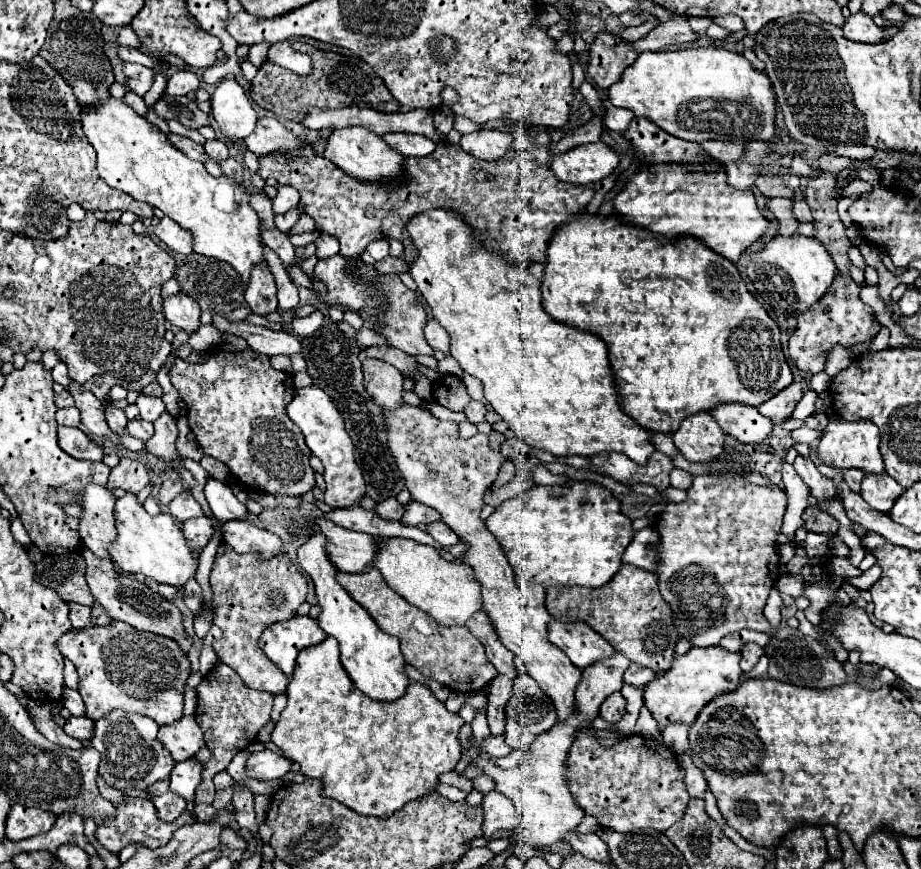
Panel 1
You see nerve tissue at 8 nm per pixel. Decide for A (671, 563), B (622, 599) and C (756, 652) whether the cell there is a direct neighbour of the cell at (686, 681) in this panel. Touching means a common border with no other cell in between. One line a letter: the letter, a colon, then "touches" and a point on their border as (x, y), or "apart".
A: touches (704, 646)
B: touches (668, 668)
C: touches (739, 662)

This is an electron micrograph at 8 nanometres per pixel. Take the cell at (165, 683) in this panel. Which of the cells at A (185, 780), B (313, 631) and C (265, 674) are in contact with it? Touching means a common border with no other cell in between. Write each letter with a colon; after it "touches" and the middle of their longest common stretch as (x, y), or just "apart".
A: apart
B: apart
C: apart

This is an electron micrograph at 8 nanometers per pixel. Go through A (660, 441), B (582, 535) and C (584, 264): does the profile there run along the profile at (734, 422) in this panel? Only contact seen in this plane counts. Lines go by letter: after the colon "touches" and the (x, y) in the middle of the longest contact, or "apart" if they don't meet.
A: apart
B: apart
C: touches (735, 401)

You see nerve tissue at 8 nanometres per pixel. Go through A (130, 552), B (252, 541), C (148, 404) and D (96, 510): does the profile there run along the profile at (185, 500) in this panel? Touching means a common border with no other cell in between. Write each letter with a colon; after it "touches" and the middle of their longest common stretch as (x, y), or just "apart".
A: touches (173, 516)
B: apart
C: apart
D: apart

